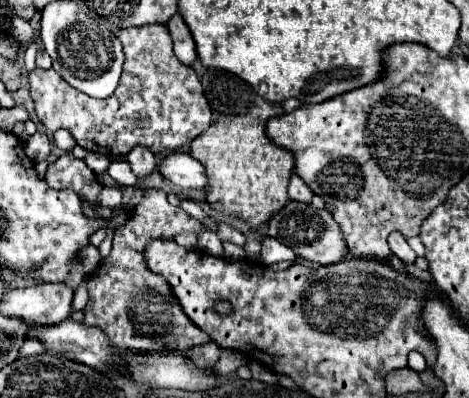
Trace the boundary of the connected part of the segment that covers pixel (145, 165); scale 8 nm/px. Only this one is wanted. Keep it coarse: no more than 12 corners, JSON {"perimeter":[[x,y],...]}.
{"perimeter":[[136,146],[128,158],[138,180],[158,172],[154,152]]}

